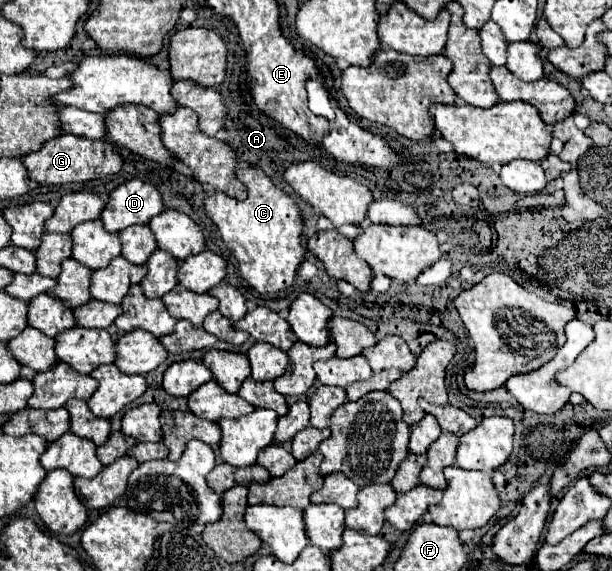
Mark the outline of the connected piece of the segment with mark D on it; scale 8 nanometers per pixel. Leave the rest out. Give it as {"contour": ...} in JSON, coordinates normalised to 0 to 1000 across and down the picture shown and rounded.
{"contour":[[[211,315],[178,340],[165,389],[175,406],[198,406],[217,392],[243,392],[263,368],[266,354],[257,329],[230,315]]]}

